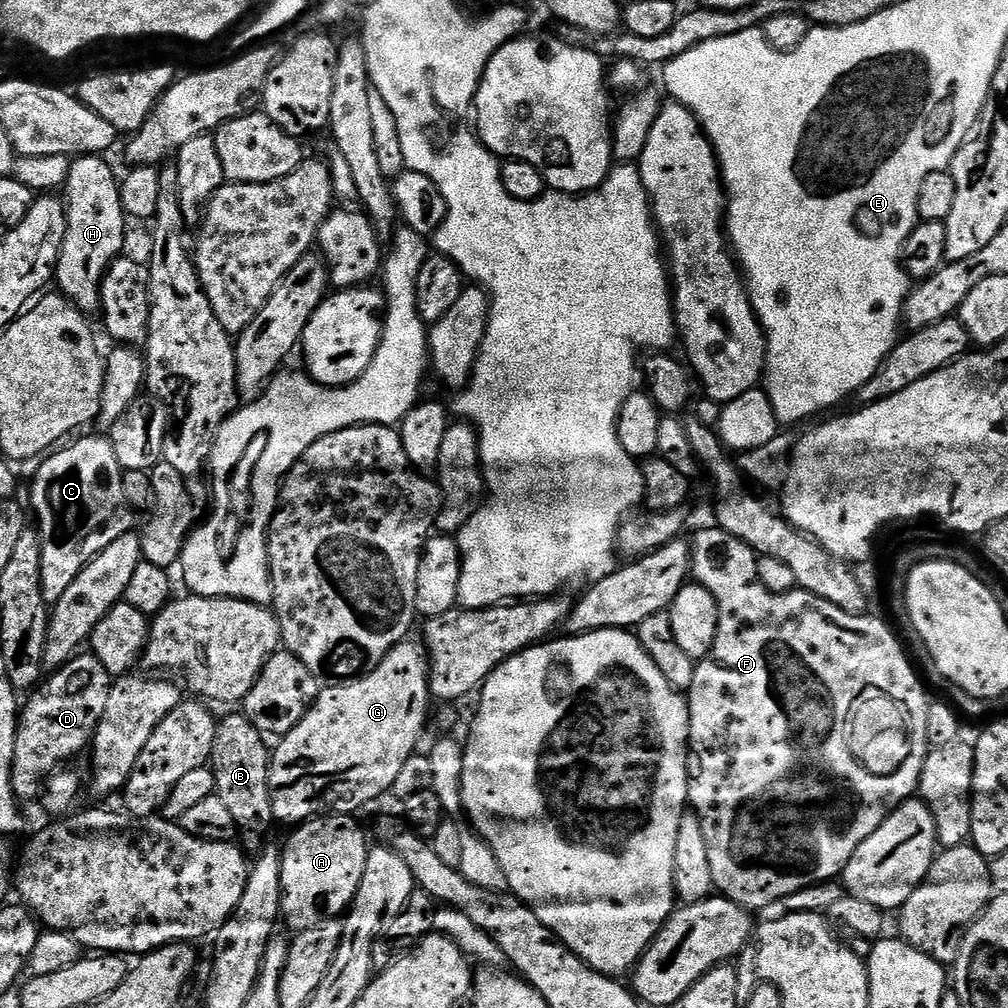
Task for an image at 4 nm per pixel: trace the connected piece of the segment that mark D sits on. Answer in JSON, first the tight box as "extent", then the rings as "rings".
{"extent":[12,654,114,801],"rings":[[[80,654],[68,661],[63,670],[56,670],[27,697],[28,705],[23,705],[18,716],[16,737],[12,747],[12,791],[21,801],[32,800],[41,795],[49,776],[53,775],[71,756],[89,747],[98,722],[106,710],[106,698],[110,698],[110,688],[114,680],[98,662],[96,656]]]}

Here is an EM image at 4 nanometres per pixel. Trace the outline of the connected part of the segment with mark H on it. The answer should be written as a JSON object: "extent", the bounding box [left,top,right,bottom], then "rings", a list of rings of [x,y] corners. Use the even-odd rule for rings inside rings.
{"extent":[54,154,126,314],"rings":[[[100,154],[73,159],[68,180],[62,189],[62,200],[66,205],[66,238],[62,242],[62,250],[56,263],[54,284],[55,287],[60,287],[59,295],[66,298],[67,303],[85,314],[91,314],[100,308],[100,285],[104,282],[104,275],[123,253],[120,251],[124,248],[126,213],[120,197],[120,184],[118,176],[116,180],[111,166],[104,159]]]}

